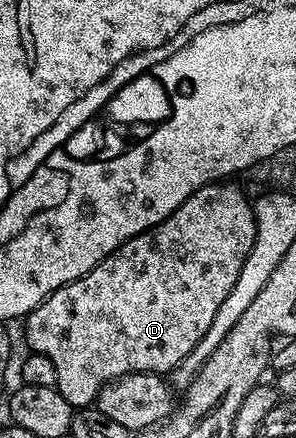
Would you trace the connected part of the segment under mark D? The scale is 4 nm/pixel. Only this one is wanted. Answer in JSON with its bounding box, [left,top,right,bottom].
[26,180,256,408]

